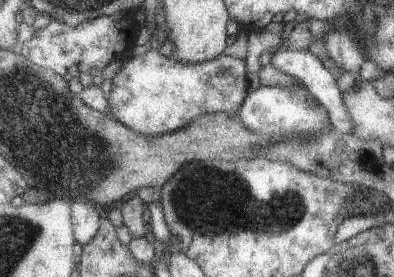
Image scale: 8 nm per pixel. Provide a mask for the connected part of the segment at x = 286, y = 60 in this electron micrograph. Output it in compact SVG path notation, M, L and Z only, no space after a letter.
M283 48L275 49L269 58L269 64L283 73L293 76L300 82L314 99L324 108L328 114L331 127L342 134L352 135L352 125L348 120L345 106L343 105L340 91L337 88L336 78L329 73L321 62L307 50L287 50Z

